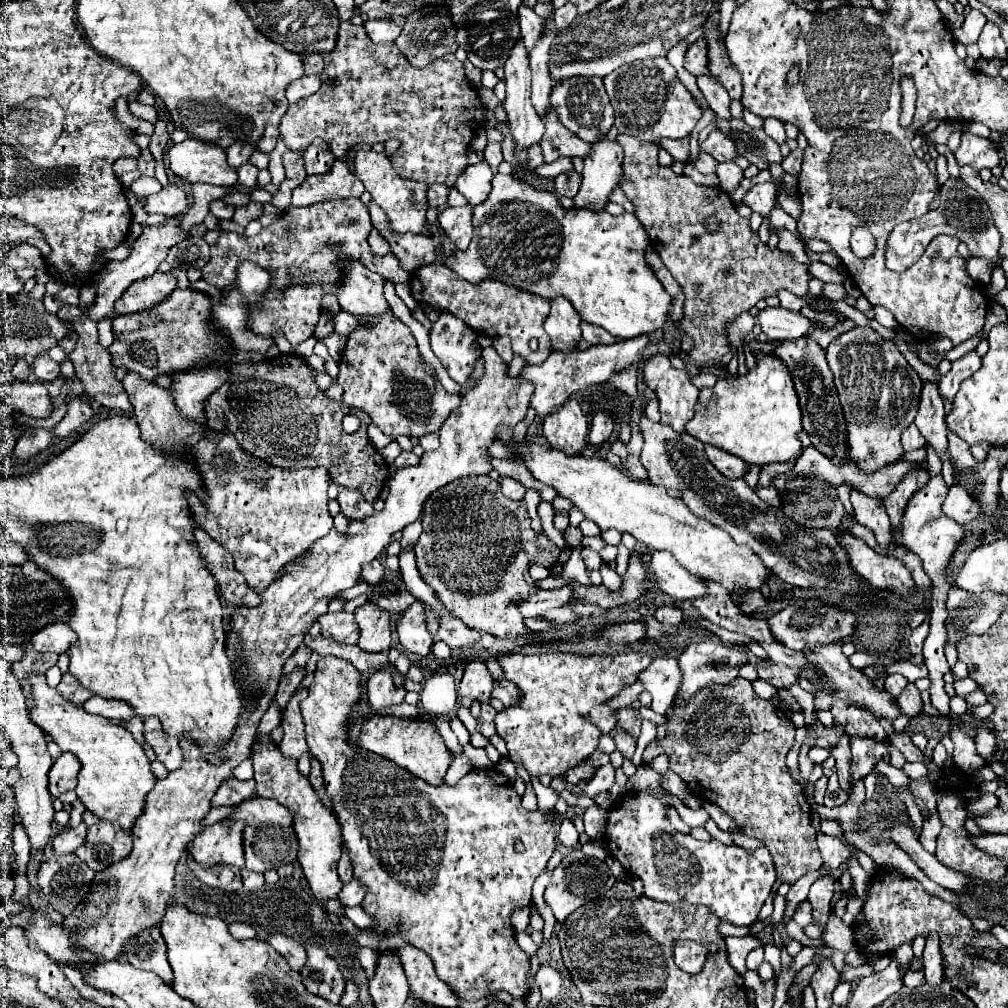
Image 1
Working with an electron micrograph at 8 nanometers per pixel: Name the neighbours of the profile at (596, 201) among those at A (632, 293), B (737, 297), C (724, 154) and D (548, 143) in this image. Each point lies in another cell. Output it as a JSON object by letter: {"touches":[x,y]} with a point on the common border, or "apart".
{"A":{"touches":[589,209]},"B":{"touches":[621,162]},"C":"apart","D":{"touches":[589,153]}}

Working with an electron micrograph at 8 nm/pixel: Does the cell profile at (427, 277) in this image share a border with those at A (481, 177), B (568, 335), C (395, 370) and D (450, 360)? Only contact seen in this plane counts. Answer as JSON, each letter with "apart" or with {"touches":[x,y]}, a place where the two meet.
{"A":"apart","B":{"touches":[544,328]},"C":"apart","D":{"touches":[461,319]}}

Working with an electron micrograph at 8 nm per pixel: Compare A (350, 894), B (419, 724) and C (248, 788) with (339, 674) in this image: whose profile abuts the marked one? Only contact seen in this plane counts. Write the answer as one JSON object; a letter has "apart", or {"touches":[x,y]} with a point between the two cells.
{"A":{"touches":[365,888]},"B":{"touches":[398,765]},"C":"apart"}

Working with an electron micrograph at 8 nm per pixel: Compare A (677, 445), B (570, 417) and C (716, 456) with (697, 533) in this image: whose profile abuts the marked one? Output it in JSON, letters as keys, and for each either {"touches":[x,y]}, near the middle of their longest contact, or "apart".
{"A":{"touches":[712,523]},"B":{"touches":[561,450]},"C":"apart"}

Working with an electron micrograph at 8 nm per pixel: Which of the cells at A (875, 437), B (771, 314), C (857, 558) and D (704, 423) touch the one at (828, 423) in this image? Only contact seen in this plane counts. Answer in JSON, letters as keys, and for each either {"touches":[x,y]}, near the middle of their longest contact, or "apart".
{"A":{"touches":[840,404]},"B":{"touches":[792,339]},"C":"apart","D":{"touches":[793,386]}}

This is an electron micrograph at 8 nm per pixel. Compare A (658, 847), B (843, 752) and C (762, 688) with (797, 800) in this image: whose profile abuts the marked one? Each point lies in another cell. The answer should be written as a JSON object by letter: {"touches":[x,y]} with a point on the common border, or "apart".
{"A":{"touches":[772,860]},"B":"apart","C":{"touches":[756,693]}}

